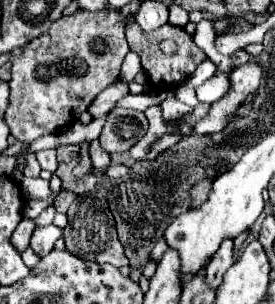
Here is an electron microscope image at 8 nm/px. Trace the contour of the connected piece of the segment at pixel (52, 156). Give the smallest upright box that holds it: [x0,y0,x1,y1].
[36,148,58,172]

